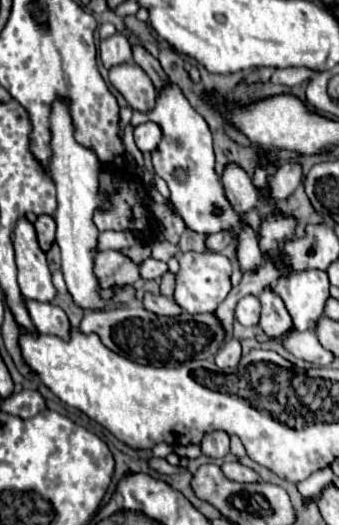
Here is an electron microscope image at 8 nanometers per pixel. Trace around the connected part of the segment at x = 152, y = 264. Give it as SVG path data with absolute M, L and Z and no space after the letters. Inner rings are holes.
M152 257L144 259L138 265L138 269L140 269L140 277L142 279L156 279L156 277L162 277L168 271L168 267L166 267L164 261L158 261L158 259L152 259Z

